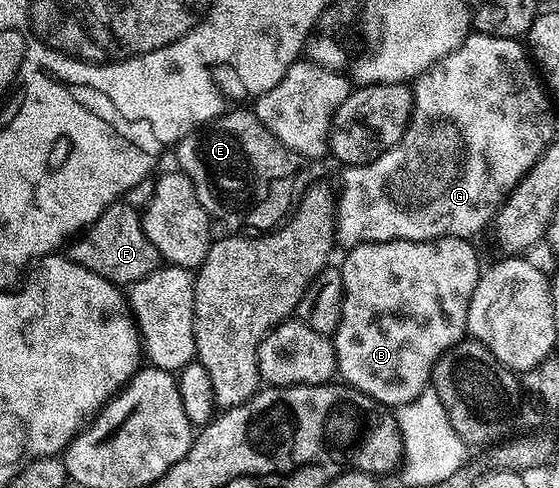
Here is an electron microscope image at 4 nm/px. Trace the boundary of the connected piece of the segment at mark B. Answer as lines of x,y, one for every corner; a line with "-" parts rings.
375,241
365,245
354,245
347,250
344,265
339,266
344,284
344,302
340,326
334,334
336,346
336,367
339,376
358,391
373,397
379,405
399,407
410,403
425,389
429,388
432,380
432,368
436,366
437,359
448,349
456,345
452,341
440,341
440,245
431,245
429,241

